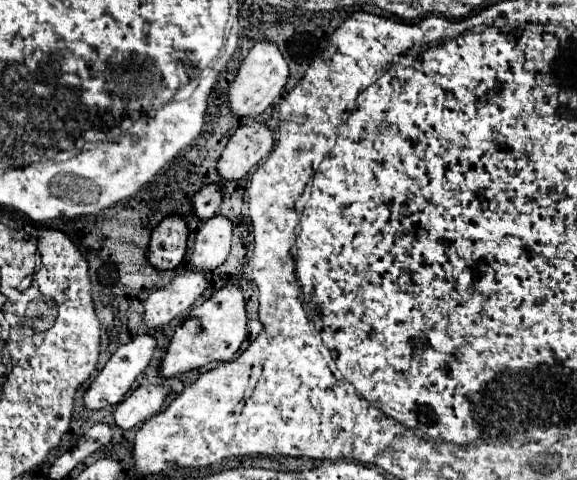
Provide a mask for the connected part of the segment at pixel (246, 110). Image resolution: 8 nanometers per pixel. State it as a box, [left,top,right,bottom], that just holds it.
[226,41,288,119]

